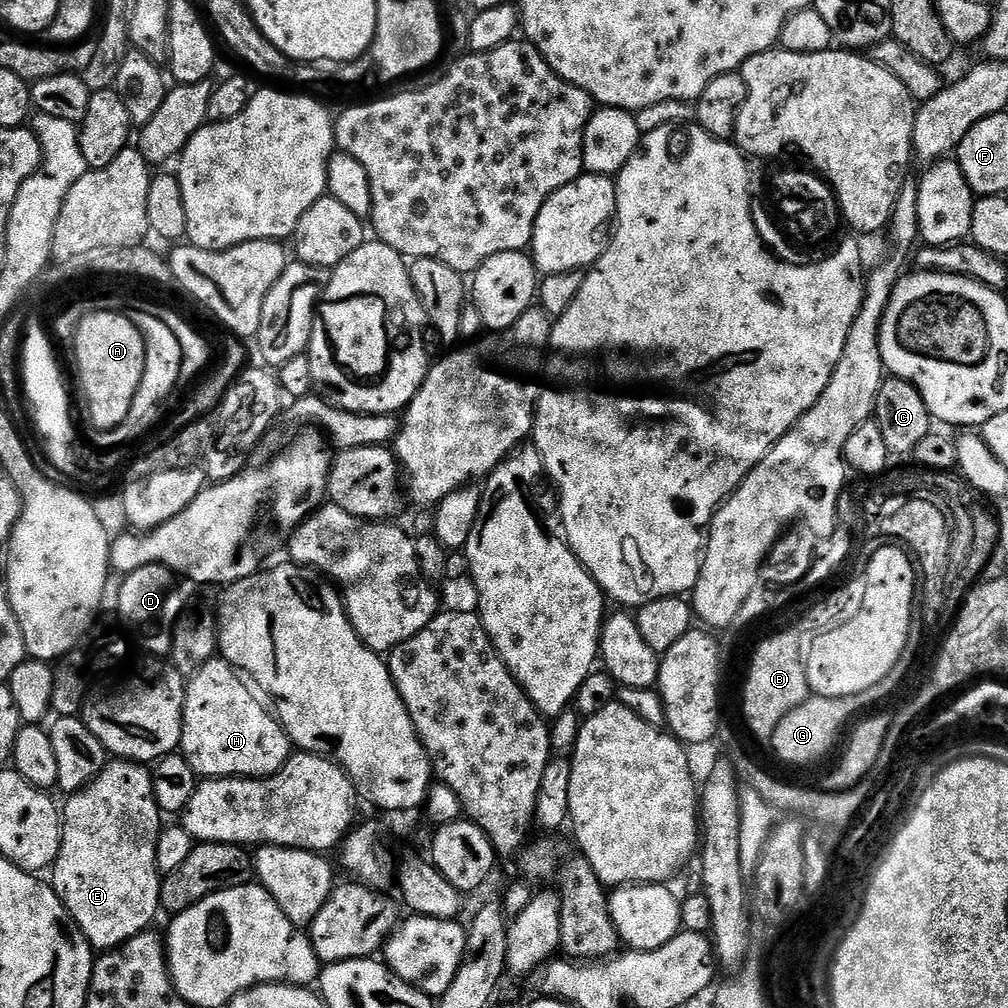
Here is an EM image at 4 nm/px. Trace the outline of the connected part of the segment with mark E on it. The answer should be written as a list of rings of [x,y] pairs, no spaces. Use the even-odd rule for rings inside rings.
[[[113,759],[95,778],[82,789],[81,792],[71,793],[68,800],[62,804],[62,842],[60,843],[60,853],[56,863],[50,869],[50,883],[56,892],[62,892],[60,898],[72,916],[72,920],[79,926],[80,932],[87,938],[88,943],[98,952],[111,951],[120,947],[132,937],[136,937],[140,932],[147,931],[151,926],[152,920],[160,912],[160,885],[162,883],[162,873],[156,867],[156,847],[160,837],[162,827],[162,813],[156,804],[156,795],[152,785],[152,772],[145,765],[137,764],[134,760]]]

